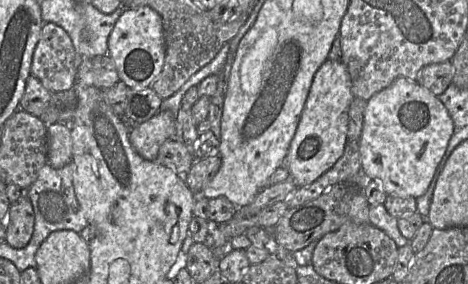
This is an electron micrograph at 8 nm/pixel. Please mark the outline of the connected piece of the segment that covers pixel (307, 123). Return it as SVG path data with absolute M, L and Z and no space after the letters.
M327 59L316 72L296 133L285 158L285 167L298 187L310 185L342 156L348 140L349 107L354 99L351 79L342 61Z

